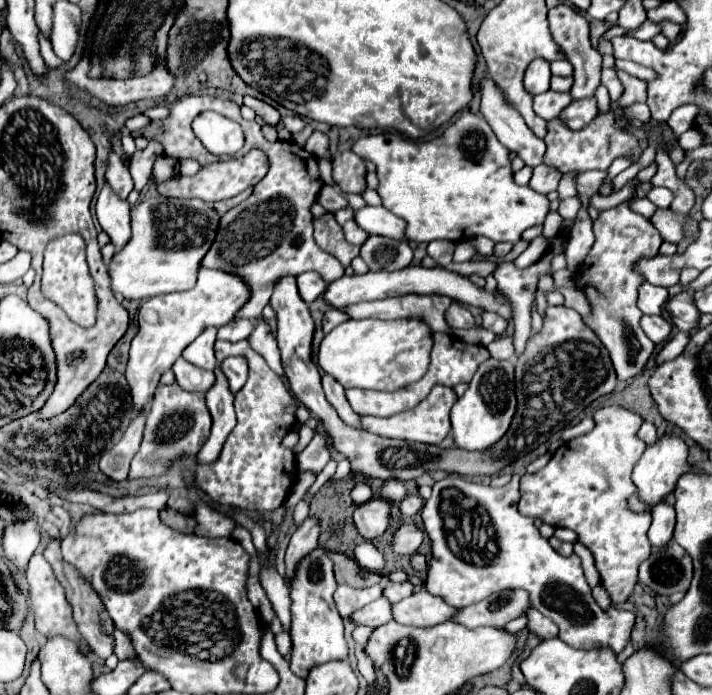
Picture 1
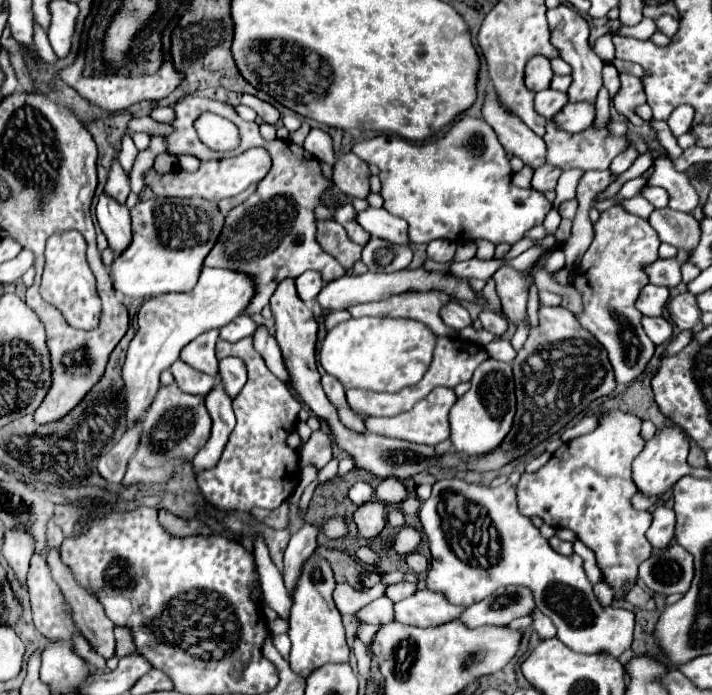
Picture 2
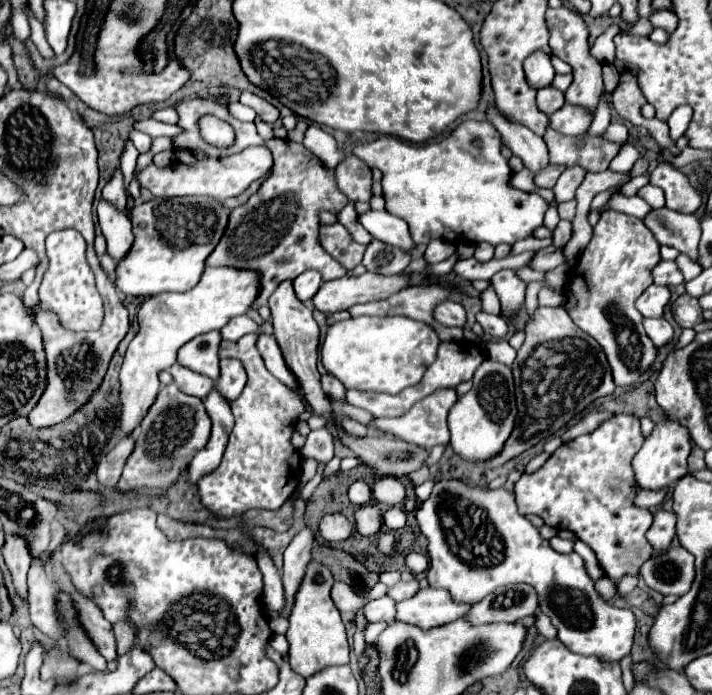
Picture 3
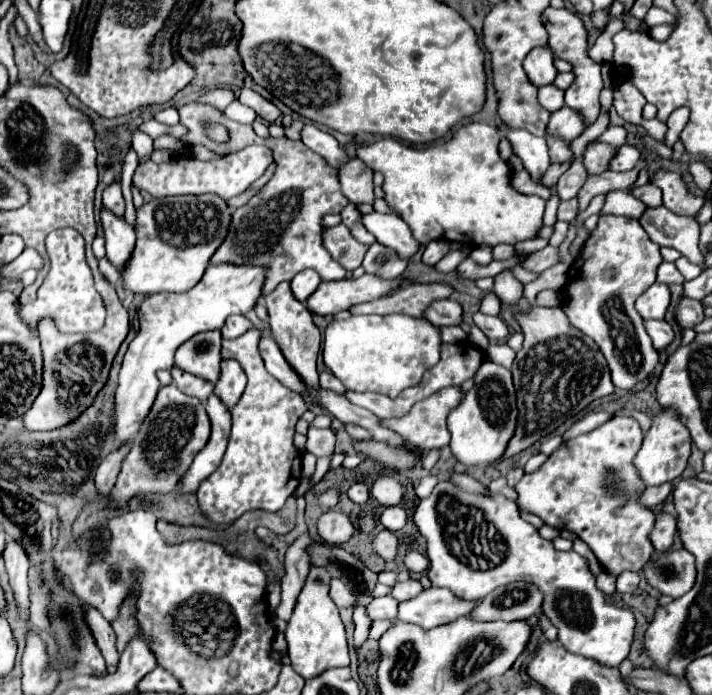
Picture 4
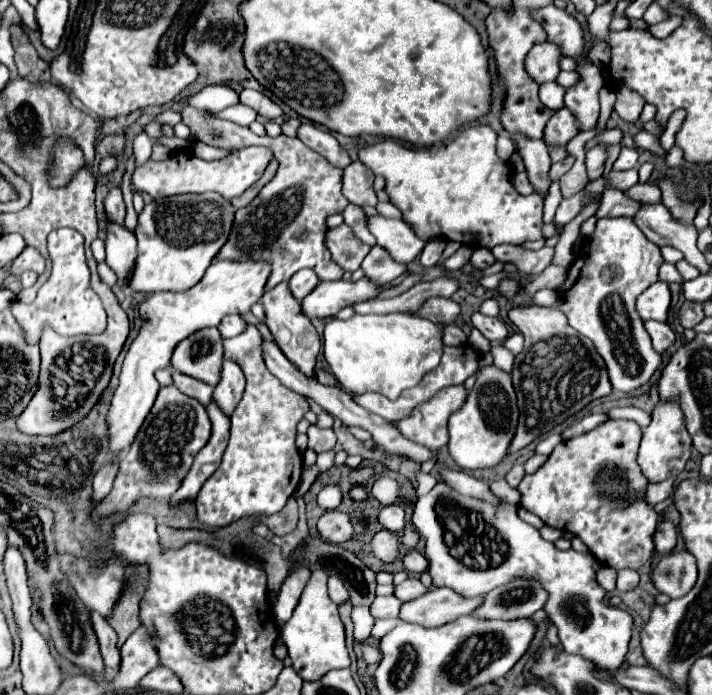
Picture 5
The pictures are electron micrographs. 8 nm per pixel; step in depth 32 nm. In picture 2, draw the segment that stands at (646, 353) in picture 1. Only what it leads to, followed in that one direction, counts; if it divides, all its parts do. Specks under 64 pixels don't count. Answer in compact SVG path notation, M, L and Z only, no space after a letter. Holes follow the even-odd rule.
M616 206L600 214L594 224L594 242L572 272L574 288L584 300L584 312L578 314L578 320L606 348L618 384L636 380L654 356L654 344L640 324L642 314L636 308L636 298L642 286L648 284L644 266L658 258L658 246L658 232L648 220Z

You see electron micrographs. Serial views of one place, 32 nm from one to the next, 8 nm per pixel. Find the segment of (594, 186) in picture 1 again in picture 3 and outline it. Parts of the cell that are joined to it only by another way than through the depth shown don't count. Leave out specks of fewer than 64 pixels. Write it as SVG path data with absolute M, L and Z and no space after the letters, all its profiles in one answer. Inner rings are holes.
M612 170L588 172L578 188L578 216L586 216L590 212L590 202L598 192L608 190L610 186L622 186L628 180L630 178L626 174L616 174Z

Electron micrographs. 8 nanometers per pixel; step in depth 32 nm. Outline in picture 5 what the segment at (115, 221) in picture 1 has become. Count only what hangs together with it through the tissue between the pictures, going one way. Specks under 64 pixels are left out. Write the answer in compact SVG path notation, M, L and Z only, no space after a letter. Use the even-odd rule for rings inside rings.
M106 216L106 262L118 274L120 286L126 288L128 272L136 258L136 236L124 224L116 224Z

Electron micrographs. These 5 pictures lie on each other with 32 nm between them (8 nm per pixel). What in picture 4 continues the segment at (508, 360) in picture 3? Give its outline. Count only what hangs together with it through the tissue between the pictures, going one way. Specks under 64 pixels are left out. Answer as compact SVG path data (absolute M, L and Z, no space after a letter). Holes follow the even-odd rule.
M490 342L488 348L486 348L486 354L488 354L488 358L490 358L492 362L504 364L506 368L512 366L514 356L516 356L516 352L514 352L506 342Z

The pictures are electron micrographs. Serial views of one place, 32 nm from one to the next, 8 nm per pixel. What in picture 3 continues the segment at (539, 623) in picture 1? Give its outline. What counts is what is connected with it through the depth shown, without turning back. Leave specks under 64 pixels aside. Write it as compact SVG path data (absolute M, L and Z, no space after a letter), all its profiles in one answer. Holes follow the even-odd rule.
M536 612L536 622L534 622L538 634L544 636L544 638L556 638L556 628L552 626L552 622L542 614L542 612Z

